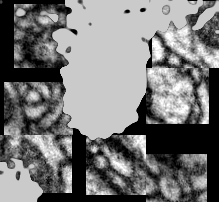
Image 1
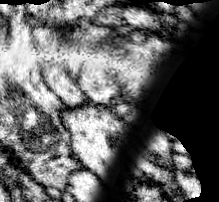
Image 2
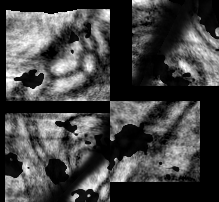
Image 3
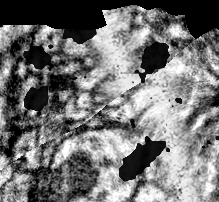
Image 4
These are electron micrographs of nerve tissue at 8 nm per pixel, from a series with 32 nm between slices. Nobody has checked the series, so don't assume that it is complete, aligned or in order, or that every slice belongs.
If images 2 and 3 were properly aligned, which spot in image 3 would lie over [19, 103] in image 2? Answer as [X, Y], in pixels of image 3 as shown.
[184, 51]

